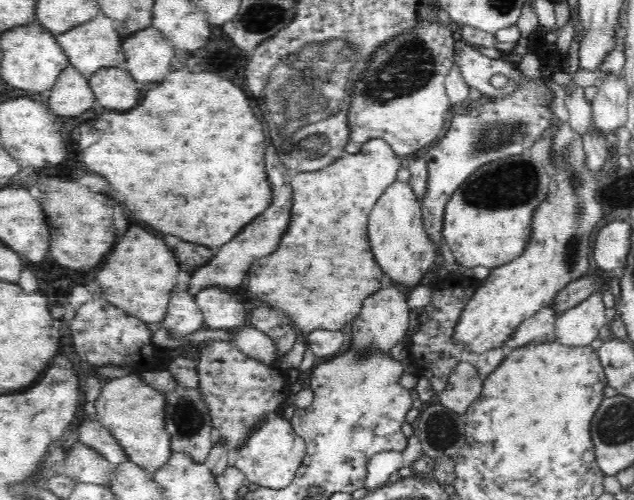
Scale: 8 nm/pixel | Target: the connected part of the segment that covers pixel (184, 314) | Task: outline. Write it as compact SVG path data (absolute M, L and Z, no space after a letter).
M189 285L185 290L174 290L169 295L167 314L164 327L173 335L190 335L203 329L203 315L195 300L195 294L189 292Z

